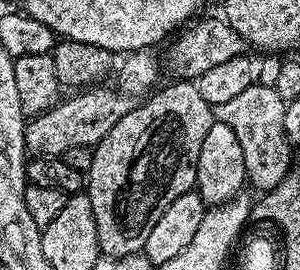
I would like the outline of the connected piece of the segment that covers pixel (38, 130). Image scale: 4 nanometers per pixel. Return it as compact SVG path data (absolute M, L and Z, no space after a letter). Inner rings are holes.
M93 86L88 90L70 95L69 100L60 99L48 112L42 112L39 116L32 116L26 121L27 133L25 142L28 153L36 157L60 157L65 150L73 150L73 146L85 146L94 149L96 144L121 122L121 118L129 110L129 100L124 93L114 87Z

